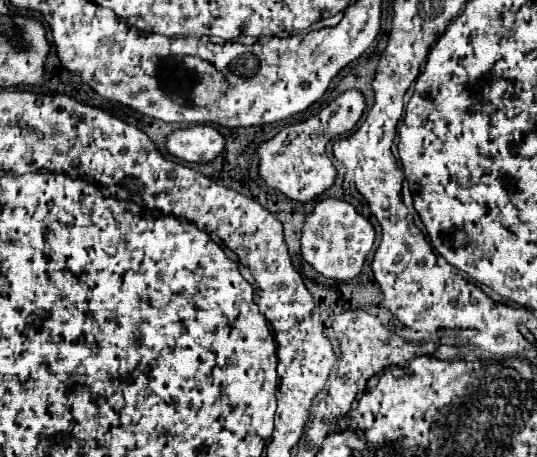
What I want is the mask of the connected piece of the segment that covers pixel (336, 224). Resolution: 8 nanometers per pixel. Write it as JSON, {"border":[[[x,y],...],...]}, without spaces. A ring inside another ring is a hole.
{"border":[[[323,198],[315,204],[301,228],[301,256],[319,274],[333,280],[351,280],[361,272],[361,266],[375,242],[373,224],[361,216],[349,202],[339,198]]]}

